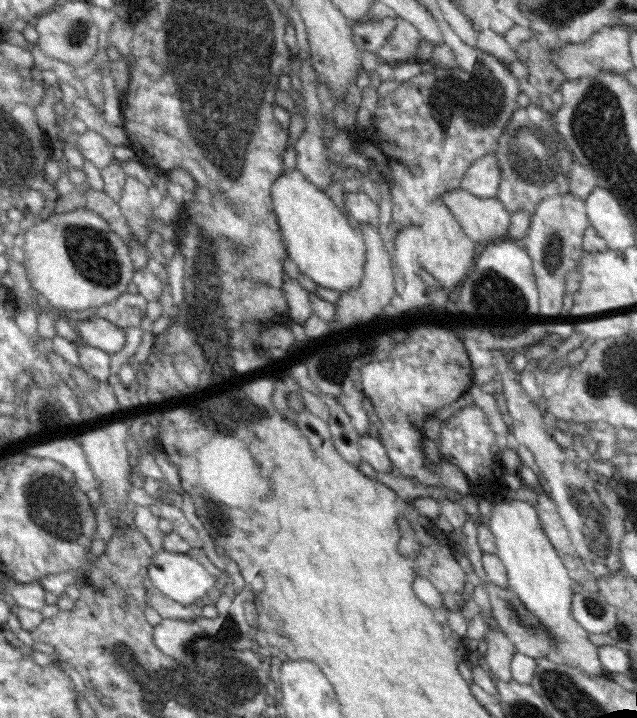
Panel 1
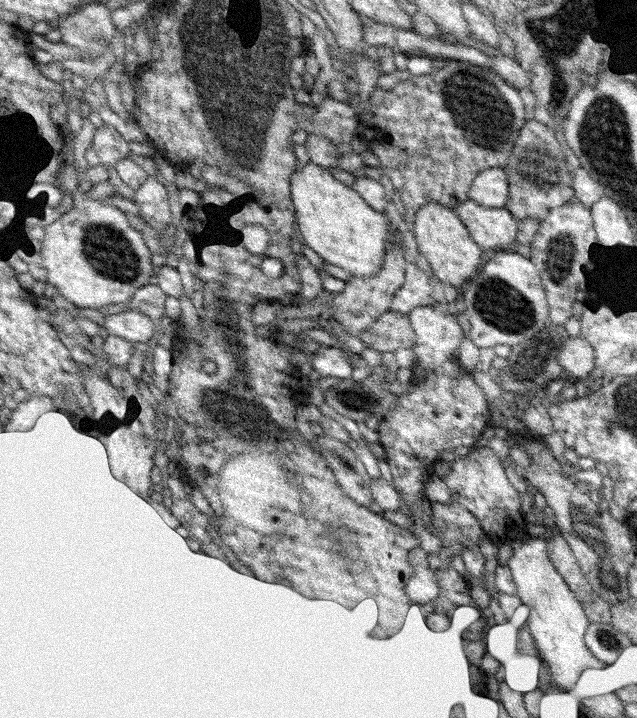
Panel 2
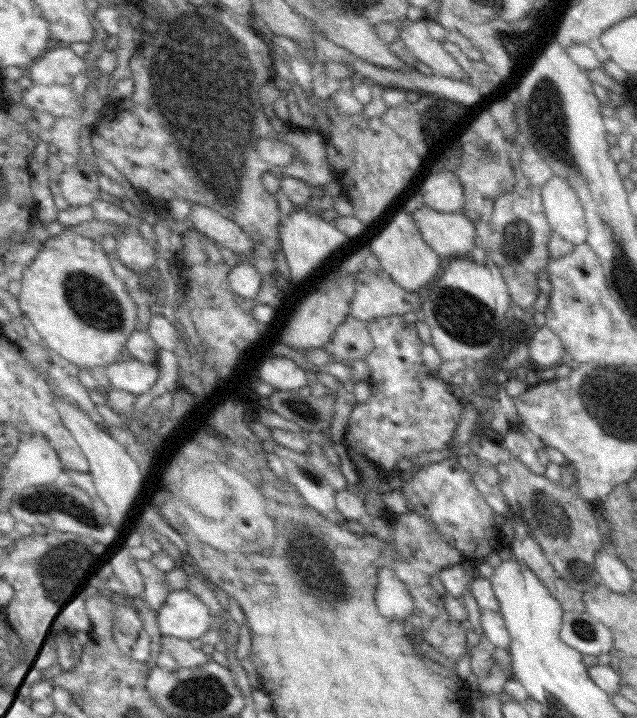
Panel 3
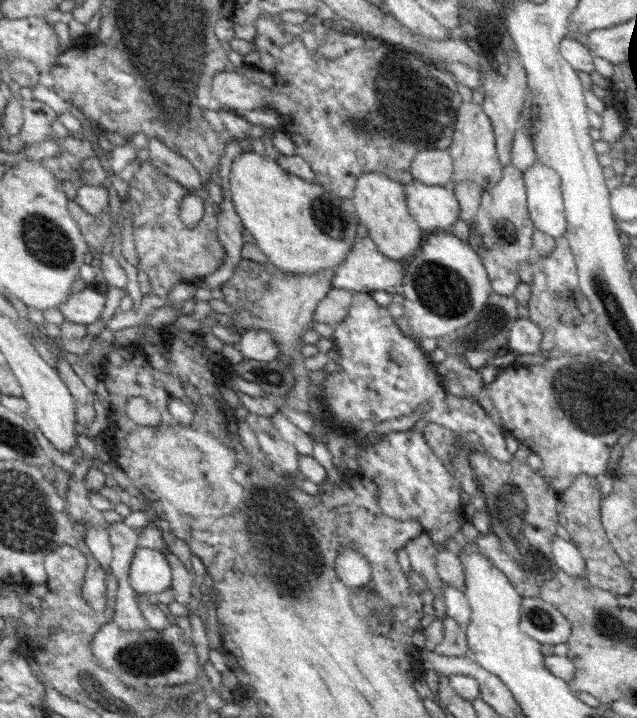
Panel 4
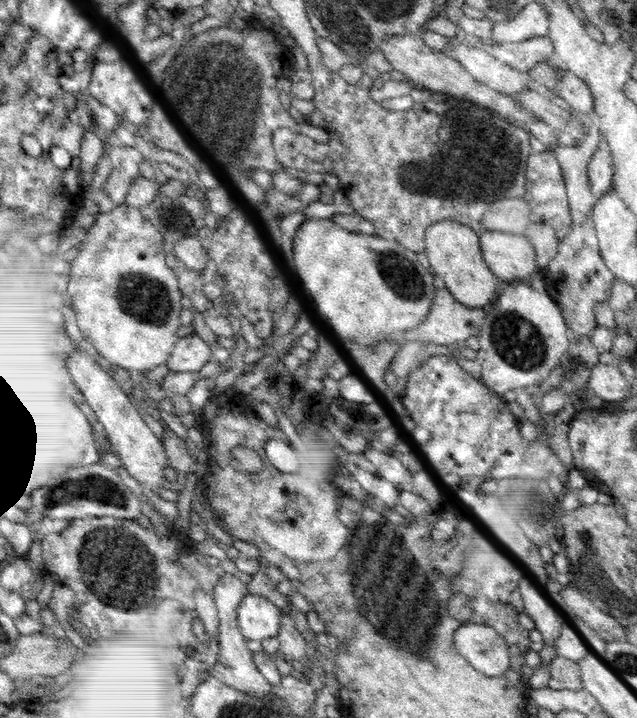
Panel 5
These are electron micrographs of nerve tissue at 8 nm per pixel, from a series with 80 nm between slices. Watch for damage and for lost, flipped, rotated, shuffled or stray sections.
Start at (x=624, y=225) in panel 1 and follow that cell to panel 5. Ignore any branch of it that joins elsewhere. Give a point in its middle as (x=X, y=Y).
(x=616, y=228)

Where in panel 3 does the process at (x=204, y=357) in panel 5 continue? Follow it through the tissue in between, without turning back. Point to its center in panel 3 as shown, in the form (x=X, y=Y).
(x=136, y=377)

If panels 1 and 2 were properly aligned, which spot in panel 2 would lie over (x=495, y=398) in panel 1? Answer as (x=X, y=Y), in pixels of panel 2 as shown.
(x=511, y=440)

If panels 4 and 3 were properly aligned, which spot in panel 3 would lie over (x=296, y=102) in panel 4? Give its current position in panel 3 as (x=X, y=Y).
(x=340, y=159)

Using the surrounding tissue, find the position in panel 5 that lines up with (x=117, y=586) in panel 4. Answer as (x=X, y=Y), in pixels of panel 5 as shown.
(x=224, y=638)

